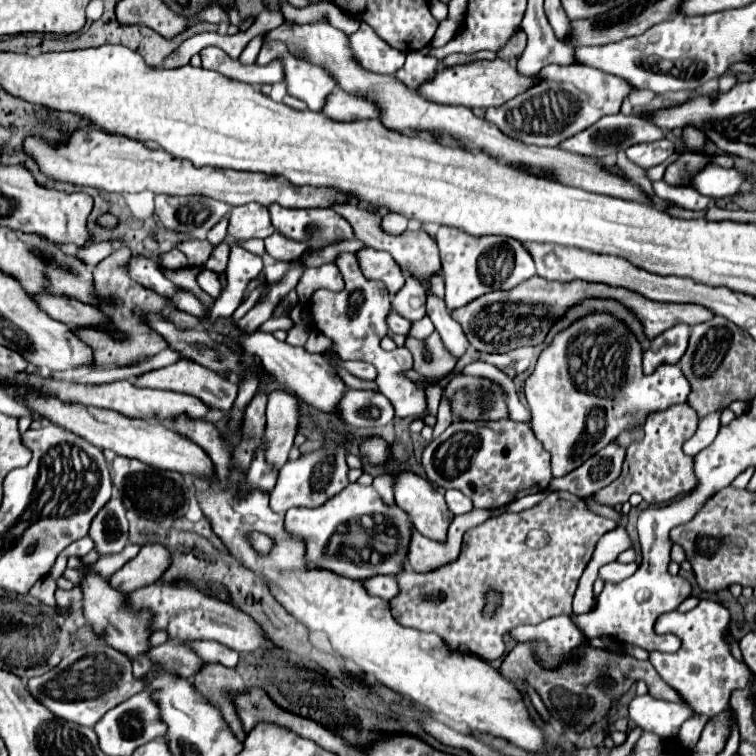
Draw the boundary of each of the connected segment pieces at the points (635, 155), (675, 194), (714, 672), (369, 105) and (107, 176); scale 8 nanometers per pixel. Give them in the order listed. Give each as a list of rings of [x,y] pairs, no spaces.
[[[663,138],[659,142],[649,142],[649,144],[645,142],[631,146],[631,150],[627,150],[627,158],[637,166],[657,166],[665,162],[673,152],[675,152],[675,144]]]
[[[663,180],[653,182],[653,190],[659,198],[679,204],[681,208],[687,208],[687,210],[705,210],[711,200],[711,198],[703,198],[701,194],[695,194],[695,190],[687,190],[687,186],[669,186]]]
[[[703,598],[697,608],[691,612],[667,612],[657,618],[655,630],[675,634],[681,640],[681,648],[673,654],[661,654],[651,652],[651,664],[657,670],[657,674],[679,692],[683,702],[693,712],[681,726],[677,734],[679,746],[685,750],[693,750],[695,742],[699,740],[699,734],[703,726],[715,716],[721,714],[729,706],[731,690],[737,686],[747,686],[749,682],[749,668],[747,664],[735,662],[731,658],[731,652],[727,650],[727,642],[723,642],[723,630],[729,626],[729,612],[723,604]]]
[[[337,90],[337,94],[331,94],[327,98],[327,106],[323,106],[323,112],[329,118],[335,120],[363,120],[363,118],[381,118],[381,108],[369,98],[361,94],[349,94],[345,90]]]
[[[97,128],[77,130],[73,136],[69,136],[69,140],[59,142],[59,146],[47,146],[47,142],[43,140],[27,138],[25,152],[33,156],[43,174],[51,174],[51,178],[59,178],[79,186],[93,186],[107,192],[135,194],[149,190],[153,194],[169,196],[207,196],[231,206],[243,206],[249,202],[269,206],[277,202],[285,208],[331,208],[335,204],[357,202],[353,194],[319,186],[295,186],[283,176],[267,176],[261,172],[239,172],[211,166],[197,168],[189,160],[175,158],[165,150],[151,150],[139,140],[105,134]]]

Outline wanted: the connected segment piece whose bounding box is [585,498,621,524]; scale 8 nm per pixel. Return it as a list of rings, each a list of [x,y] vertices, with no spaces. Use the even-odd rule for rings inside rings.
[[[585,498],[585,502],[587,502],[587,506],[593,510],[593,512],[597,512],[597,514],[601,514],[601,516],[605,516],[605,518],[611,518],[611,520],[615,520],[617,524],[621,522],[621,514],[619,512],[615,512],[613,508],[605,508],[605,506],[595,506],[595,504],[591,504],[589,502],[589,498]]]

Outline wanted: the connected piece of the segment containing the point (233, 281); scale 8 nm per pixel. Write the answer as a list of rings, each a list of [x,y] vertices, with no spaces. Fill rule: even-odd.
[[[231,244],[231,258],[225,270],[227,286],[221,296],[215,300],[213,308],[215,314],[233,314],[237,306],[243,302],[247,284],[255,280],[263,272],[263,262],[257,254],[251,254],[237,244]]]

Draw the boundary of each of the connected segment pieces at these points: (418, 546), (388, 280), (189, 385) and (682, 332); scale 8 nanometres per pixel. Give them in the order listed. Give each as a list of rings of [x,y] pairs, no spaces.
[[[471,510],[467,514],[455,516],[455,520],[449,526],[449,538],[443,544],[423,538],[413,528],[411,550],[409,550],[409,570],[423,574],[423,572],[433,572],[445,564],[455,562],[461,550],[461,538],[465,530],[469,530],[471,526],[479,526],[487,518],[491,518],[491,510]]]
[[[363,248],[363,252],[357,252],[357,254],[363,256],[363,274],[365,274],[365,278],[385,282],[389,294],[395,294],[405,284],[403,270],[391,258],[391,254],[383,254],[383,252],[373,250],[373,248]]]
[[[175,362],[171,366],[159,368],[159,370],[151,370],[139,378],[135,378],[135,386],[141,388],[157,388],[157,390],[173,390],[173,392],[183,392],[189,396],[199,398],[209,410],[219,410],[223,414],[227,414],[233,408],[233,402],[237,398],[239,386],[235,386],[233,382],[219,378],[217,374],[211,374],[207,370],[203,370],[201,366],[195,366],[195,362]]]
[[[679,324],[651,340],[643,352],[643,374],[653,374],[661,364],[677,364],[687,350],[691,326]]]

